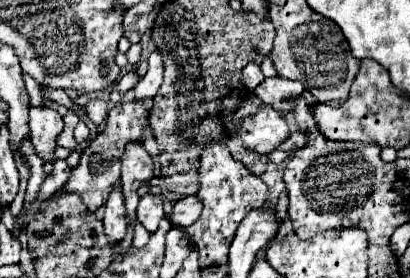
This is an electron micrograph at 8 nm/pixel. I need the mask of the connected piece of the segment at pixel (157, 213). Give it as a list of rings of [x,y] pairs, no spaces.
[[[157,194],[141,196],[139,206],[137,206],[137,220],[147,228],[147,232],[155,232],[163,216],[165,216],[165,212],[163,212],[161,196],[157,196]]]

